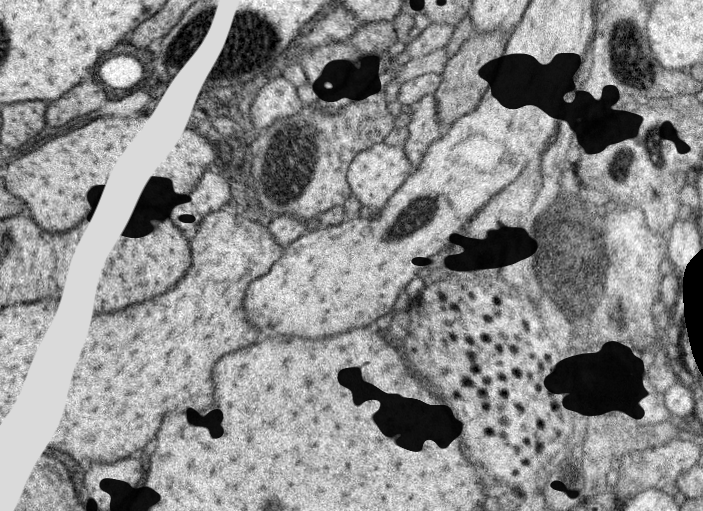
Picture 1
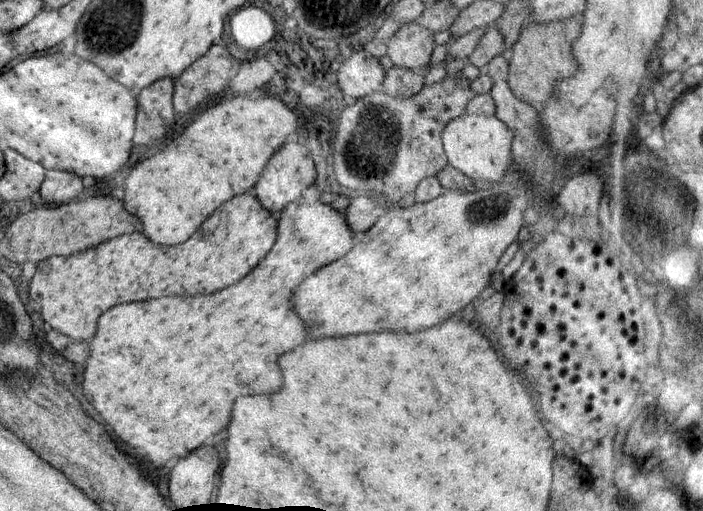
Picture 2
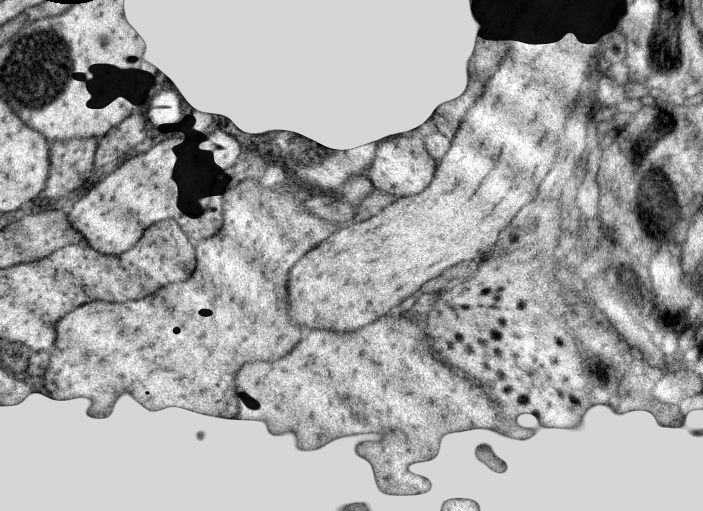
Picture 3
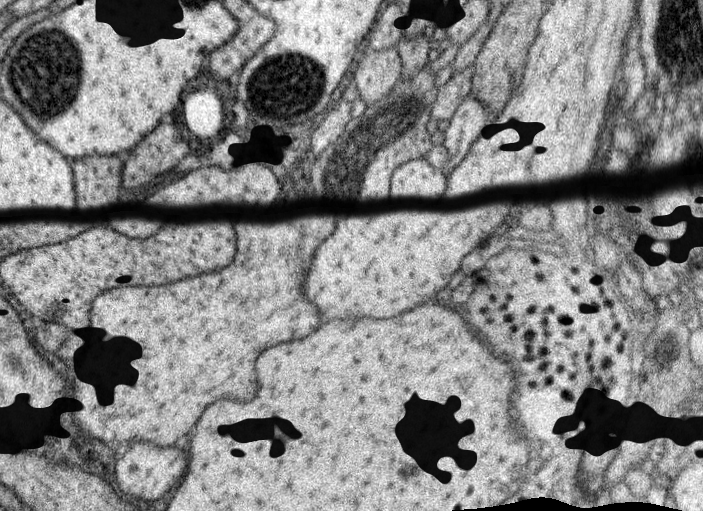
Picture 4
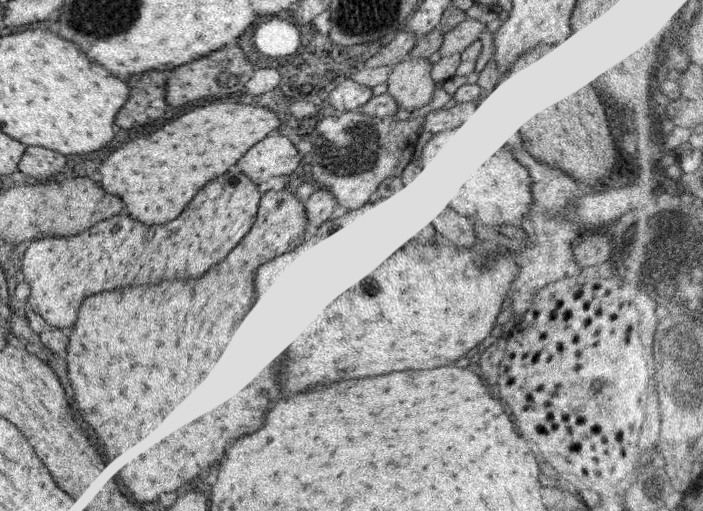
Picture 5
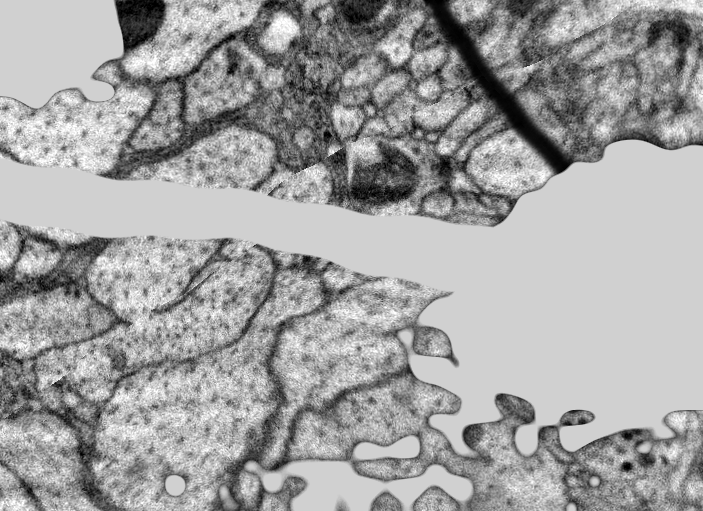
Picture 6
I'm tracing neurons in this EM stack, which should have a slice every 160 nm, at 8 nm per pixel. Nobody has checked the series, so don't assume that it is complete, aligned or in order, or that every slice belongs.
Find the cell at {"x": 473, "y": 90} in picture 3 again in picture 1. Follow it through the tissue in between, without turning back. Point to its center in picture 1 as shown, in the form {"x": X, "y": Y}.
{"x": 423, "y": 130}

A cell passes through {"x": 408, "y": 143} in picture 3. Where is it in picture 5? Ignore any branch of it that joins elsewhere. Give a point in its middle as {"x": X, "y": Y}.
{"x": 487, "y": 187}

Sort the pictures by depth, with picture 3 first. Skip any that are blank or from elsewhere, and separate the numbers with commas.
3, 4, 1, 2, 5, 6

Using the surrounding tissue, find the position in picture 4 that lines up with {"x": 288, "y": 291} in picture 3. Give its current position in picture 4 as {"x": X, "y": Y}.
{"x": 323, "y": 266}

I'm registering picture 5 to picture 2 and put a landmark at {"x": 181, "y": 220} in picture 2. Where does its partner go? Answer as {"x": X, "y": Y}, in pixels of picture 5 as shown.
{"x": 167, "y": 196}

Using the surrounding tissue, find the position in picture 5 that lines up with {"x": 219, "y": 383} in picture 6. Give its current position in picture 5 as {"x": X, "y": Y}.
{"x": 174, "y": 339}

